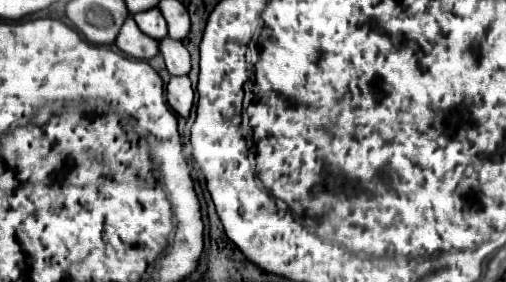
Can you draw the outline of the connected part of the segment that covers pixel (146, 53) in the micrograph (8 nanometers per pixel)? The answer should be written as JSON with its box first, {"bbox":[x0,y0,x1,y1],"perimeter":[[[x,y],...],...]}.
{"bbox":[115,16,159,60],"perimeter":[[[131,16],[125,20],[115,44],[127,56],[139,60],[151,60],[153,56],[159,54],[159,40],[153,40],[151,36],[143,34]]]}

